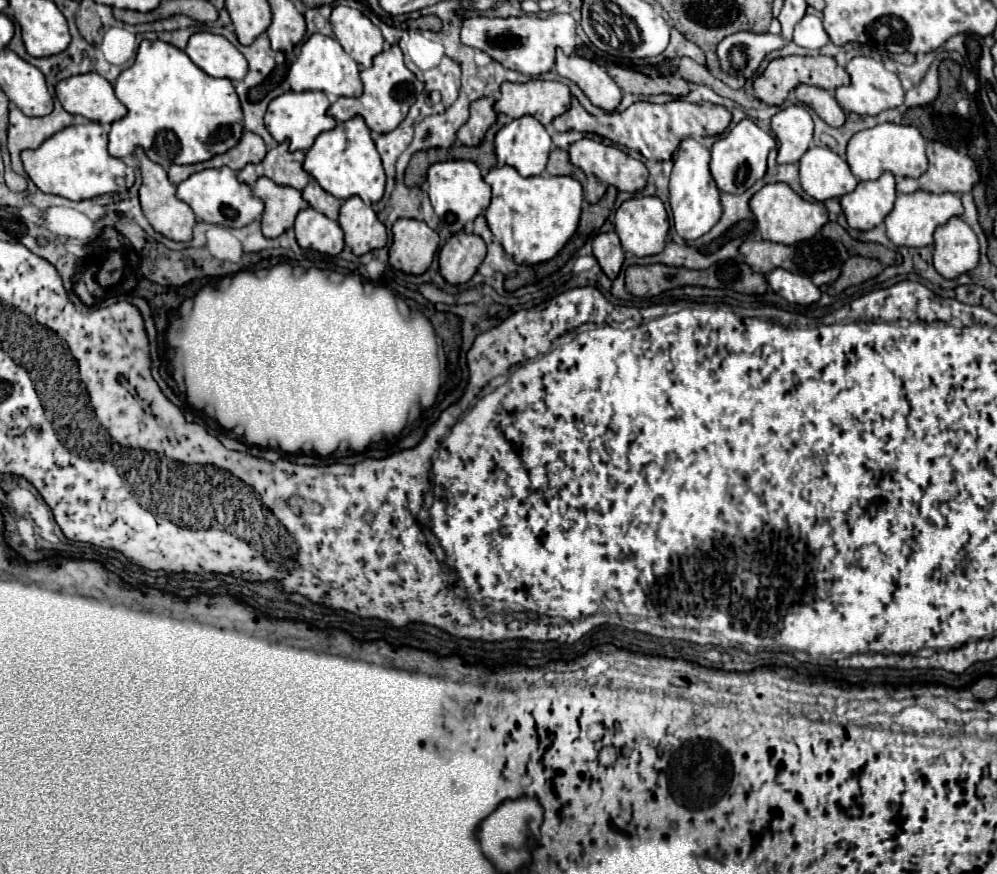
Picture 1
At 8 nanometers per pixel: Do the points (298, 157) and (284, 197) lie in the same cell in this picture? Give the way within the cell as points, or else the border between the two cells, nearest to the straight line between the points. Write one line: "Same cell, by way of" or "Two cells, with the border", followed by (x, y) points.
Two cells, with the border (253, 187), (258, 178), (266, 177), (273, 180), (276, 184), (291, 186), (296, 188), (296, 190), (302, 191)

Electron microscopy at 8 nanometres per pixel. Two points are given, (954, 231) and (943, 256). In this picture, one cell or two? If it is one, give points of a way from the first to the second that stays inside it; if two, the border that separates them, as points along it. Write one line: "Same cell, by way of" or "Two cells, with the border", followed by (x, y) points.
Same cell, by way of (950, 244)

